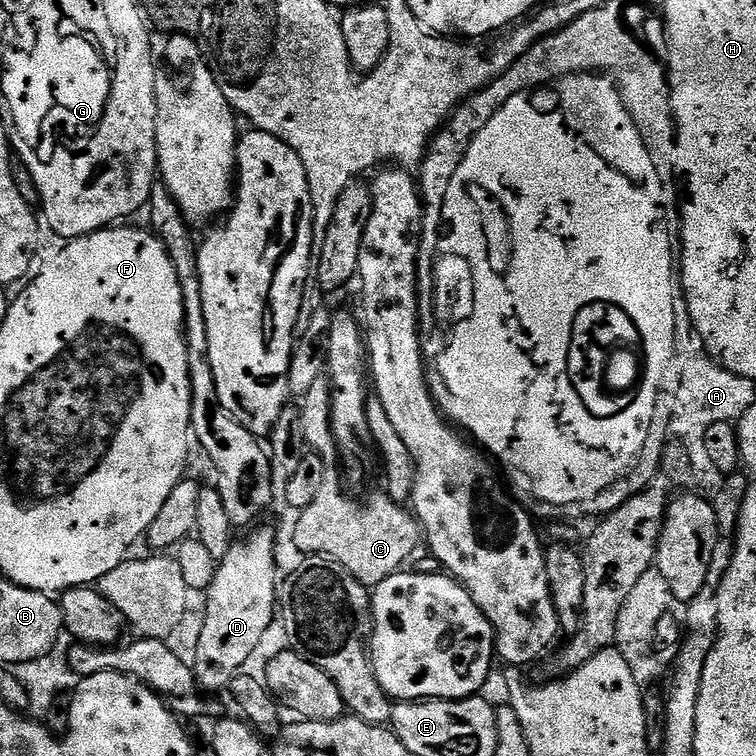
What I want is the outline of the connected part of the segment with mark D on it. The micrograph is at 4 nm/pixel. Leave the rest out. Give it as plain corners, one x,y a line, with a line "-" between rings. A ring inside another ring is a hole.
257,527
252,537
249,538
245,544
240,544
240,542
233,543
232,549
228,551
226,554
226,558
222,561
219,561
218,567
216,569
216,577
214,578
214,582
211,586
208,587
208,591
206,593
206,601
202,604
202,609
204,613
204,621
202,622
202,634
201,638
198,639
198,654
197,661
194,662
192,666
193,672
196,673
196,683
200,685
201,689
205,693
211,694
211,692
220,692
229,687
231,685
232,680
235,676
241,675
244,663
247,662
248,659
251,658
252,655
256,652
256,647
259,646
260,643
264,640
264,635
268,632
268,627
272,624
272,616
274,620
274,613
278,608
278,580
276,584
276,540
272,537
272,532
268,528
260,528

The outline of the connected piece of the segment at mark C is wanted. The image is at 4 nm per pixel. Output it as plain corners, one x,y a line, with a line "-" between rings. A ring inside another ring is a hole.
334,470
329,471
321,494
301,511
292,540
301,555
323,555
336,560
361,585
375,588
417,553
422,529
415,515
394,503
387,493
378,492
366,504
358,504
344,494
342,486
341,475
339,478

